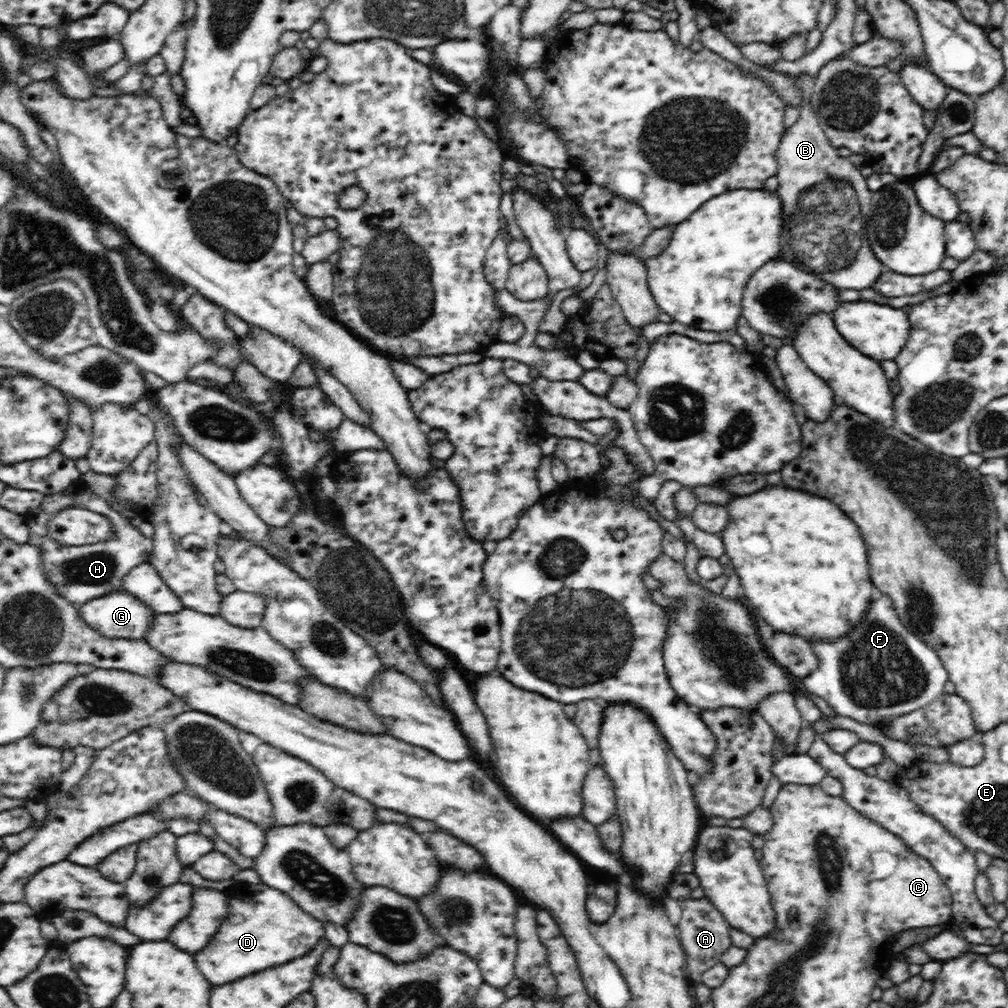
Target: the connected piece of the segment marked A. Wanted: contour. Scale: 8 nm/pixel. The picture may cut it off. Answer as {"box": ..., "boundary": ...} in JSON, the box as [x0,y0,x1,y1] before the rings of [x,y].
{"box":[678,897,731,984],"boundary":[[[706,897],[699,900],[678,901],[682,908],[682,917],[678,923],[679,940],[686,954],[685,977],[693,984],[701,981],[701,975],[720,963],[722,954],[728,950],[731,942],[731,924],[712,905]]]}

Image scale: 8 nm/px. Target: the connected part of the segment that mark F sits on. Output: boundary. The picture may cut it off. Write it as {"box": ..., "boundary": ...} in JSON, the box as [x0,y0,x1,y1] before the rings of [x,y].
{"box":[802,594,949,727],"boundary":[[[884,594],[874,598],[874,608],[866,612],[866,620],[862,620],[862,624],[854,628],[850,636],[838,640],[838,644],[817,640],[810,643],[817,654],[818,668],[802,679],[803,685],[808,692],[824,699],[838,716],[851,718],[860,724],[872,726],[875,722],[880,722],[880,726],[885,727],[894,718],[914,712],[937,700],[946,692],[946,685],[949,683],[949,674],[941,657],[933,648],[920,642],[918,638],[914,638],[914,634],[906,630],[890,598]]]}

